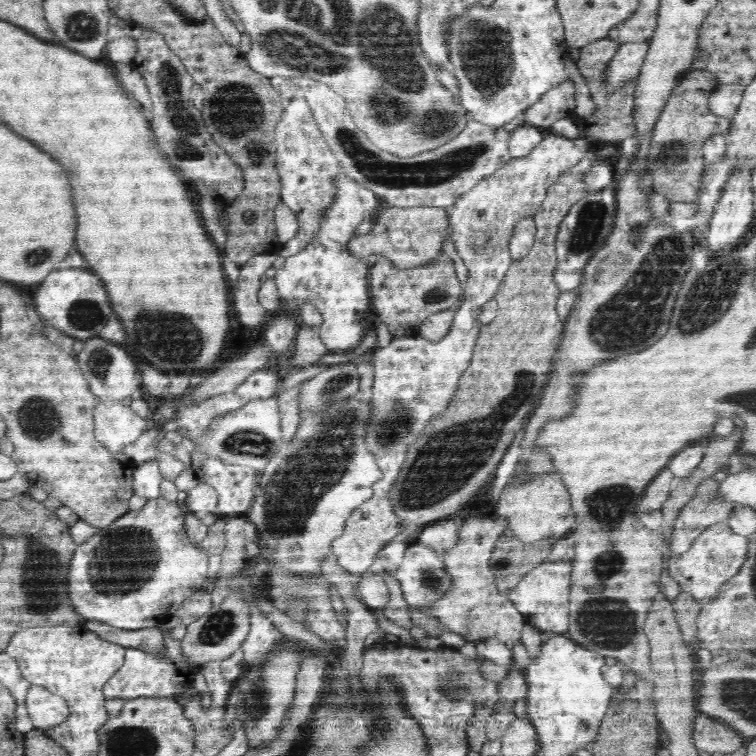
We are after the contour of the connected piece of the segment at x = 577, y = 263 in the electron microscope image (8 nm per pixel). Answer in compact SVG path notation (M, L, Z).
M606 187L600 192L588 194L581 198L562 219L556 236L556 270L554 281L561 292L578 288L583 279L583 270L588 260L604 246L616 220L616 190Z

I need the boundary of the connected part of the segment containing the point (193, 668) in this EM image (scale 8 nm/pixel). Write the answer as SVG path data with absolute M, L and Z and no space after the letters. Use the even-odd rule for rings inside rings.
M164 632L164 652L152 654L146 650L129 648L125 650L123 665L114 676L103 686L103 695L108 697L122 697L124 700L134 697L176 697L181 690L192 685L194 676L201 671L202 664L188 662L181 649L181 641L171 637L170 632Z

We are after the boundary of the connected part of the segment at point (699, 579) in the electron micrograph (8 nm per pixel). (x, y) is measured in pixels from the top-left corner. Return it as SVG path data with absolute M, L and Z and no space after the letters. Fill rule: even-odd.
M727 521L707 528L692 542L692 546L673 560L669 567L670 577L680 584L680 590L686 591L699 601L711 600L717 596L720 587L739 573L748 552L747 537L736 534Z

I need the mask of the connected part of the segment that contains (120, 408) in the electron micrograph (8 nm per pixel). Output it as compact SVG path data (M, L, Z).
M102 404L94 408L96 440L110 453L123 452L124 446L134 442L143 432L152 428L150 418L138 416L124 404Z

